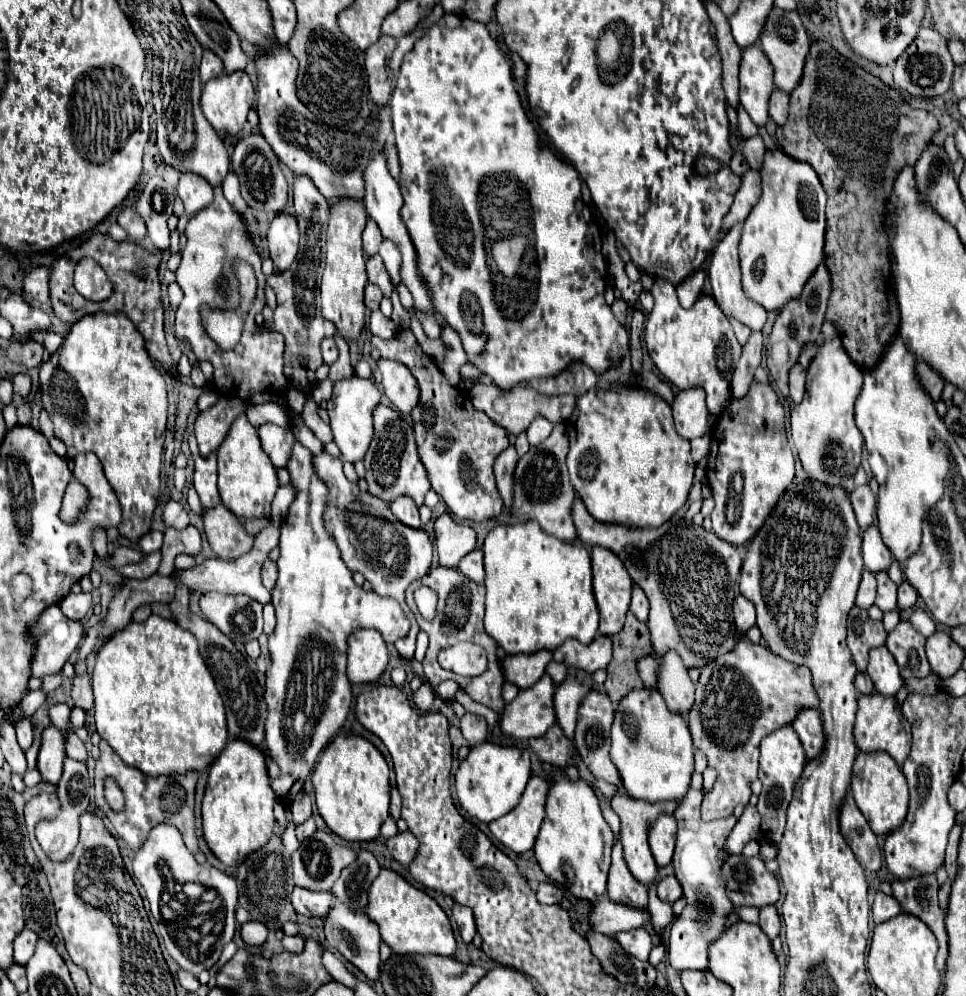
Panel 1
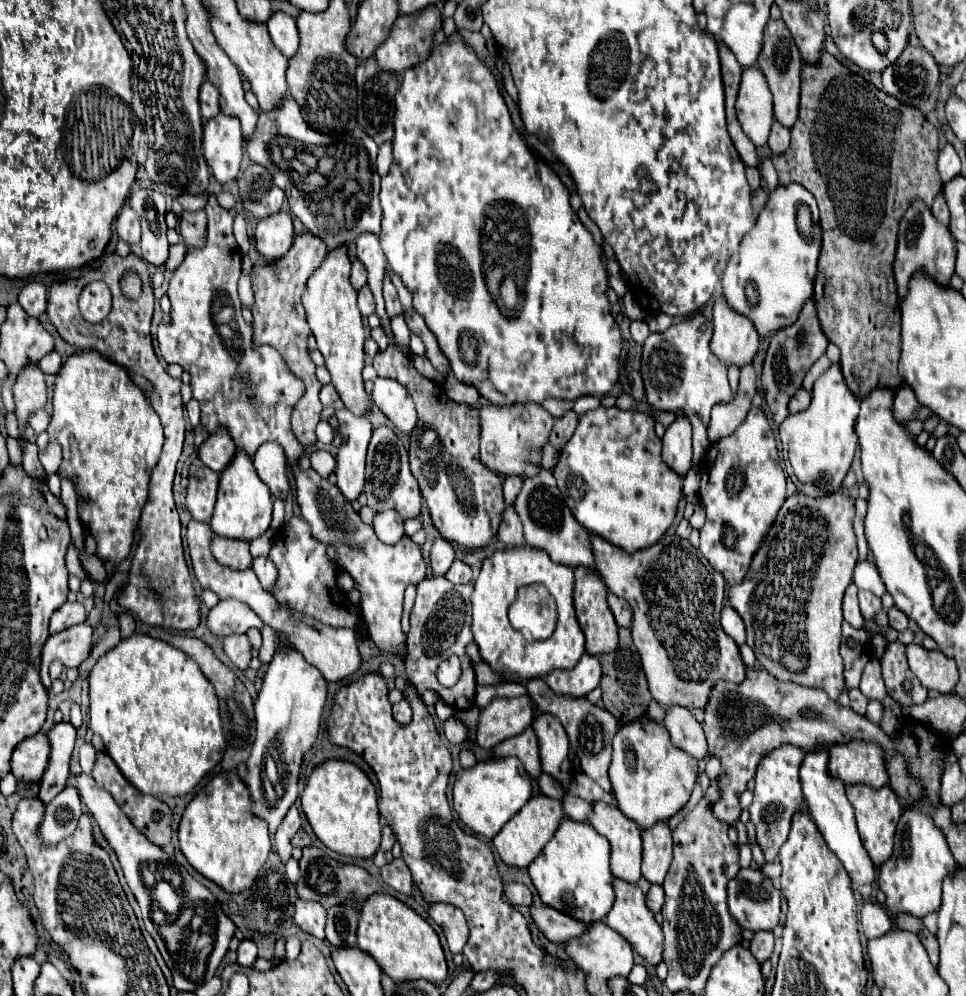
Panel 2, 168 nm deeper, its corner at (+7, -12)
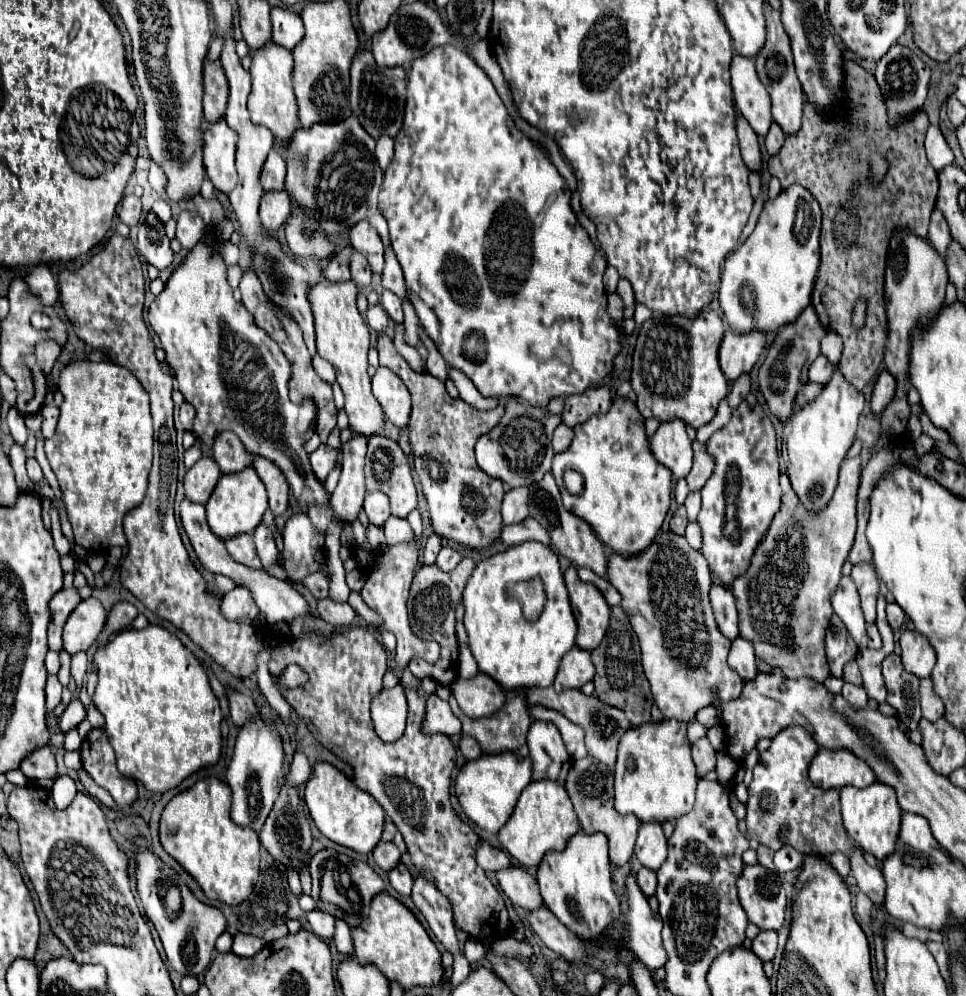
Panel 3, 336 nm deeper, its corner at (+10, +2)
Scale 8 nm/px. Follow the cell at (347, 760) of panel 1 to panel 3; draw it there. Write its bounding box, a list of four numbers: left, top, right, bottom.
[303,762,385,854]

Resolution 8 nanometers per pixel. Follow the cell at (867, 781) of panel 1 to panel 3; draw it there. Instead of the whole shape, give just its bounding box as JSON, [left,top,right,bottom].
[841,782,901,860]

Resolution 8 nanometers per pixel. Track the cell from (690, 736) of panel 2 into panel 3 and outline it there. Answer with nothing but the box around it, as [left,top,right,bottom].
[691,738,715,776]

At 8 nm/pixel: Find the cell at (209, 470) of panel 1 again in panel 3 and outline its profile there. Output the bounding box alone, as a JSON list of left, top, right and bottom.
[185,458,221,504]

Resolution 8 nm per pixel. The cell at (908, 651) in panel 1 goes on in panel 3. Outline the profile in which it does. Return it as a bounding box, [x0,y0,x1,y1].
[883,654,921,730]

